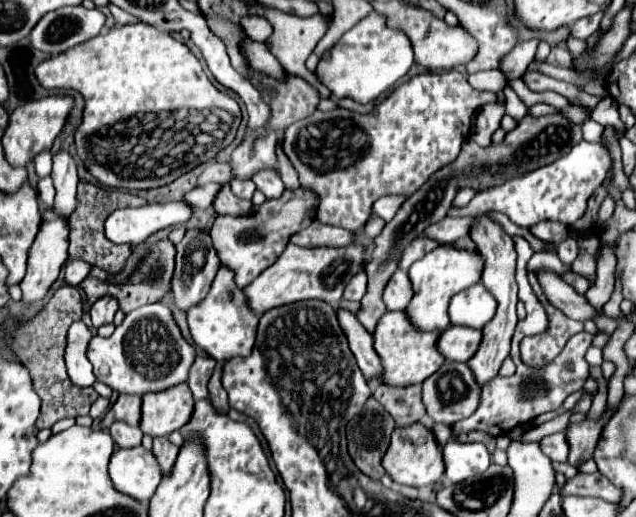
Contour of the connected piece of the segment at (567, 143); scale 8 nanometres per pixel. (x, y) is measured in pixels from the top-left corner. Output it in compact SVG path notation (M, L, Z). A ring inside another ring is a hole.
M553 114L553 116L541 116L541 118L533 118L533 116L525 116L515 130L507 132L507 136L503 138L503 142L495 144L491 142L489 146L479 146L475 144L475 140L467 140L459 152L459 156L439 168L429 180L427 184L423 184L413 196L407 196L407 200L401 204L401 208L397 210L397 214L393 216L391 222L385 224L381 236L375 238L375 252L371 258L371 264L367 264L365 272L369 276L369 286L367 286L367 294L361 300L361 312L357 312L359 322L373 332L375 324L379 322L379 316L383 316L383 312L387 310L381 294L383 288L387 284L387 280L393 276L393 272L397 270L399 264L399 256L403 252L403 248L417 238L417 234L427 228L429 224L435 224L439 220L443 220L451 208L451 202L455 198L455 194L461 188L473 188L477 192L499 186L515 176L523 176L531 170L537 170L541 166L547 166L555 160L559 160L561 156L565 156L575 144L579 144L583 140L581 134L581 126L569 124L561 114Z

